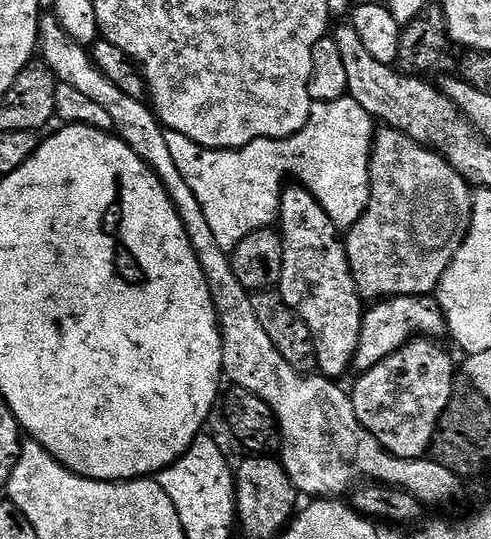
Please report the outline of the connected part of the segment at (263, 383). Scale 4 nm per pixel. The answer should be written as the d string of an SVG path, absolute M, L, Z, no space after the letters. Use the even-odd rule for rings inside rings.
M55 16L41 17L38 50L41 55L44 53L42 61L50 68L57 83L70 84L70 88L90 96L90 100L102 104L102 108L110 112L116 137L156 173L166 188L182 220L182 228L186 228L186 236L190 236L190 248L194 248L198 264L202 266L202 276L210 288L210 300L214 300L214 312L216 321L220 323L222 340L223 377L231 385L246 388L270 404L276 422L280 425L278 457L297 491L301 495L312 494L308 496L316 500L344 496L357 485L356 474L361 474L364 477L361 479L369 483L394 486L398 490L410 492L422 504L450 501L462 486L461 479L450 472L450 468L442 468L442 464L432 461L428 456L394 456L382 448L382 444L378 444L370 432L366 432L354 412L354 404L347 389L343 390L331 378L300 374L290 368L286 360L282 360L282 352L270 344L270 336L266 336L262 324L258 324L258 316L254 316L252 294L242 288L242 284L238 284L238 276L234 276L229 251L218 248L218 240L214 240L214 232L206 215L202 213L202 204L198 204L194 192L190 192L190 184L182 180L182 172L178 172L178 167L174 165L170 148L166 145L165 129L160 125L151 105L147 101L134 100L134 96L126 96L126 92L121 92L112 81L106 80L106 76L102 76L102 72L98 72L92 62L91 53L66 36Z

